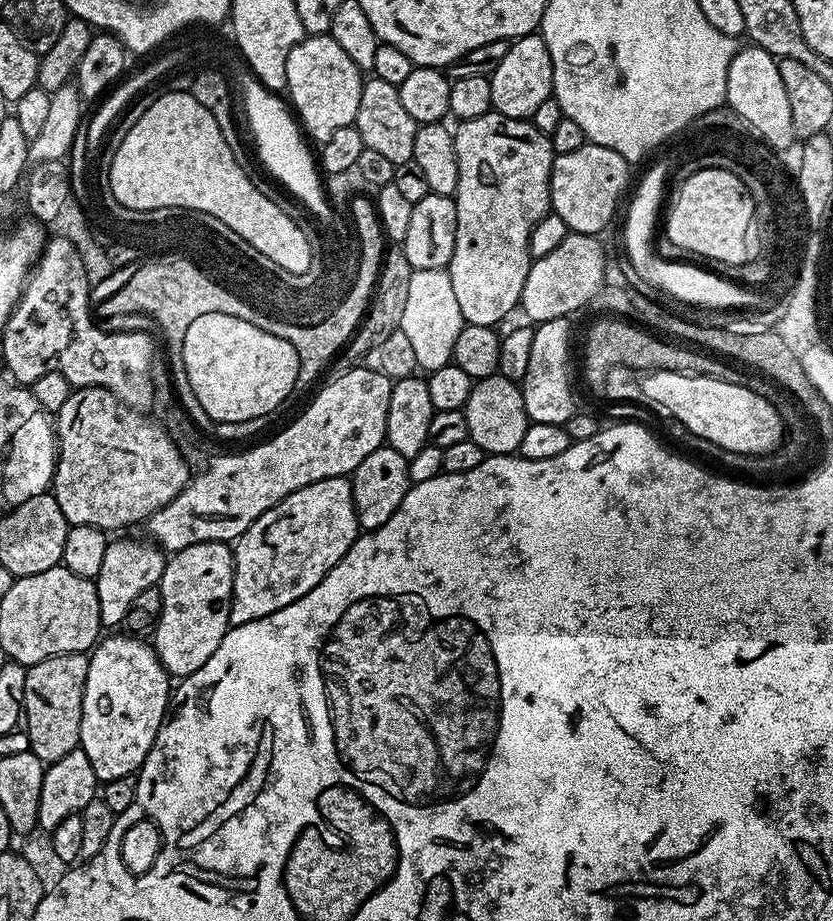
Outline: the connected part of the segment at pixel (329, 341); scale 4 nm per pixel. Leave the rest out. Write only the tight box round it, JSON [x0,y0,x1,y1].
[251,197,386,380]

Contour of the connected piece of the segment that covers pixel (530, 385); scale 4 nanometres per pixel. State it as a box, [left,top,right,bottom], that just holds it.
[520,316,578,424]

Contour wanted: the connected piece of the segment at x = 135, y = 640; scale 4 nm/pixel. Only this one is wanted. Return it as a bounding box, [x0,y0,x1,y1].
[79,634,170,781]

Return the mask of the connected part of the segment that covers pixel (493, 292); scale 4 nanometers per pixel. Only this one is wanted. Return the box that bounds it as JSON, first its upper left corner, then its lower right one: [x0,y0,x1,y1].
[446,110,554,328]

